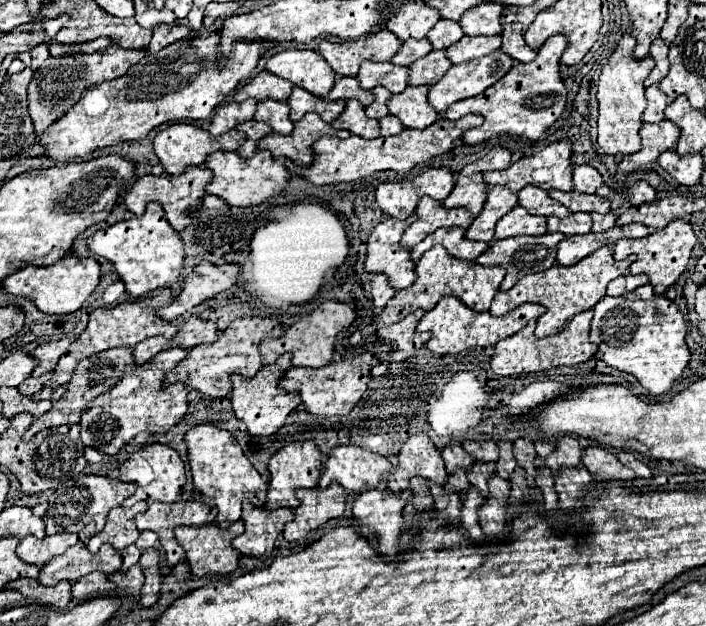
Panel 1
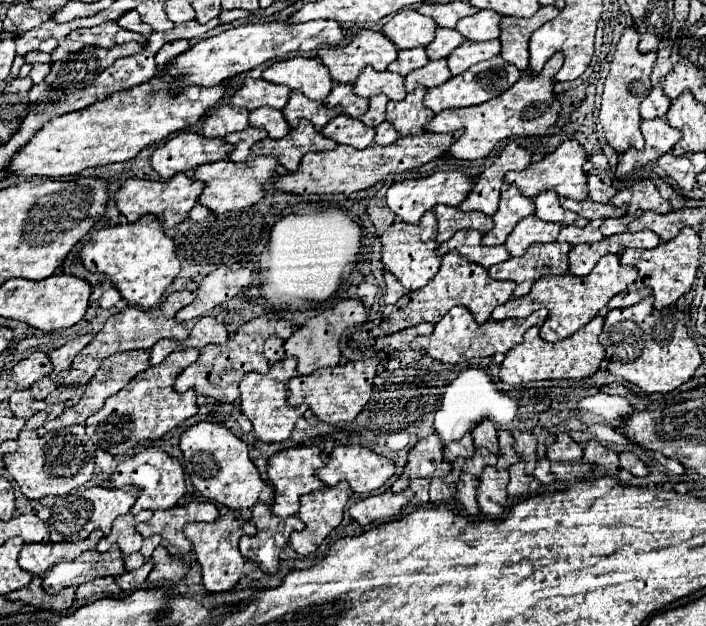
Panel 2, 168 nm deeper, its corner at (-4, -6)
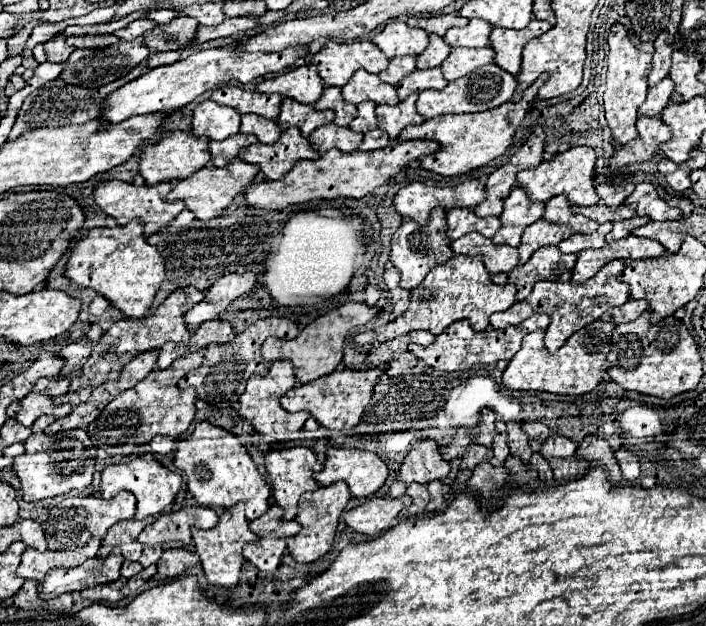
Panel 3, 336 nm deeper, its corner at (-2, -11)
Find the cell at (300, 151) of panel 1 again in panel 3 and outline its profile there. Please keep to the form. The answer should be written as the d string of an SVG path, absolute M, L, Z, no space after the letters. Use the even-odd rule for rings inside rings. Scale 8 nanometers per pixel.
M289 127L281 133L277 143L265 145L255 143L249 145L245 151L241 151L239 159L247 163L255 163L261 167L261 171L267 175L267 179L281 179L295 161L299 159L317 159L319 153L311 149L309 141L301 137L301 131L297 127Z

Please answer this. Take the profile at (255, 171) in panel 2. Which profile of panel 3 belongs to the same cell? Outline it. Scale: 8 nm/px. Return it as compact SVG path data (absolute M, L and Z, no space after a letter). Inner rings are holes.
M233 159L225 167L221 167L221 169L213 167L213 165L207 165L207 167L199 169L199 171L195 171L191 177L181 179L169 191L169 195L165 197L165 201L177 201L177 199L181 199L187 205L187 209L197 219L203 219L203 221L205 219L213 219L213 217L221 215L221 211L225 211L231 205L231 201L235 199L235 195L239 195L245 185L253 183L253 179L255 179L257 173L259 173L257 167L253 167L253 165L249 165L249 163L241 161L241 159Z

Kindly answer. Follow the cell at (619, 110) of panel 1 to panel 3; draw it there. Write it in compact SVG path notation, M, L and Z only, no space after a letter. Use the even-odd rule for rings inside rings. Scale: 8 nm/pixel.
M615 23L609 29L609 57L607 57L607 85L603 93L605 101L605 117L611 127L613 139L621 145L637 139L635 119L637 109L645 101L647 95L647 75L651 71L651 57L653 57L653 43L643 43L633 31L625 29L623 25Z

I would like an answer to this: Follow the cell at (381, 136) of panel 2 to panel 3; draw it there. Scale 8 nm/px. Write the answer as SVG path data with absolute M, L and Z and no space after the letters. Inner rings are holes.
M373 129L373 131L365 133L359 149L361 149L361 151L373 151L373 149L383 149L385 145L389 145L389 137L385 135L385 131Z

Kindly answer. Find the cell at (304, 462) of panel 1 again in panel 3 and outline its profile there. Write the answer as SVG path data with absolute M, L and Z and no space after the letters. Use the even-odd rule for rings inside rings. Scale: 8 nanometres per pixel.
M293 447L269 451L265 455L265 467L271 477L273 497L277 505L285 509L283 519L295 519L299 497L305 491L315 491L319 487L313 473L321 471L323 465L309 447Z

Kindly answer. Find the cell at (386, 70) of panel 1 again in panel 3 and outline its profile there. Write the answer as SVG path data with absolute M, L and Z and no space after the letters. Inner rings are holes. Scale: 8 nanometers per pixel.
M363 69L355 71L349 83L341 89L343 99L347 103L359 105L363 101L373 101L373 103L387 103L387 105L397 105L397 91L393 85L383 83L377 75L365 73Z

